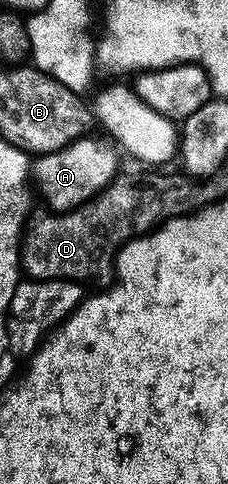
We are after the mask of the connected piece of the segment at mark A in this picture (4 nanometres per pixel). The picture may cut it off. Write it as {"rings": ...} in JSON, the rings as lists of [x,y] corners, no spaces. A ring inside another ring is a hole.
{"rings":[[[77,138],[70,146],[50,154],[42,154],[33,166],[35,184],[41,188],[41,194],[50,211],[73,210],[82,206],[88,198],[93,198],[118,177],[117,154],[119,150],[112,141],[101,138]]]}

